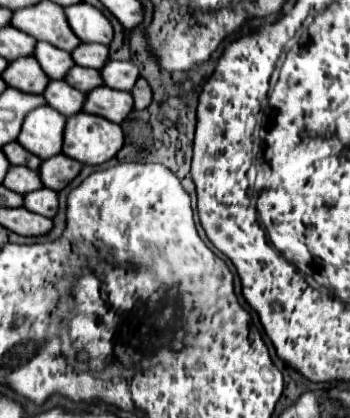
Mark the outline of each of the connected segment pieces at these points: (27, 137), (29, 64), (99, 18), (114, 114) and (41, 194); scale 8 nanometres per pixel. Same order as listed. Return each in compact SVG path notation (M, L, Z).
M38 106L26 114L18 142L38 158L50 158L62 152L62 134L64 116L50 106Z
M22 56L8 62L6 70L2 72L2 80L12 88L40 94L50 78L44 74L44 70L40 70L40 64L32 56Z
M78 2L72 6L64 6L64 14L66 14L68 26L80 38L80 42L110 44L112 26L98 8L86 2Z
M98 86L90 92L86 92L82 110L86 110L88 114L100 114L100 116L108 118L110 122L120 124L132 110L132 96L122 90Z
M40 188L34 192L28 192L22 196L24 198L24 208L42 216L52 218L58 210L58 196L50 188Z

